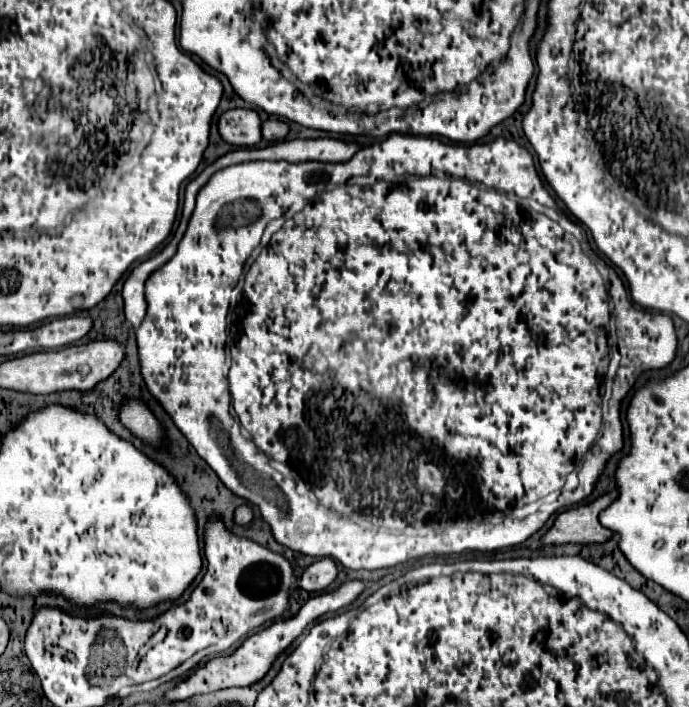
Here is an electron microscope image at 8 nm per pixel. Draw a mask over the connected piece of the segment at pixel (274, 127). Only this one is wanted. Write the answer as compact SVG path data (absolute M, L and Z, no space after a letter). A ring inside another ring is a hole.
M267 120L263 122L263 138L267 142L277 142L277 140L283 140L289 132L289 126L281 120Z

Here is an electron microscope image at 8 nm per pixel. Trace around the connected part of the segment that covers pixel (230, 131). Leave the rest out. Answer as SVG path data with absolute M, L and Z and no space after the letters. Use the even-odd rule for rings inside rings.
M251 108L227 110L219 118L219 132L233 146L257 146L261 142L261 118Z

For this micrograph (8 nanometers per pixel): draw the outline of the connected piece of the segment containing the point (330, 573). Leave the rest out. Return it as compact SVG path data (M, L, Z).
M321 558L319 562L311 564L305 570L305 574L299 580L299 586L307 592L323 592L325 588L329 588L335 582L337 574L339 574L339 570L337 570L335 560Z

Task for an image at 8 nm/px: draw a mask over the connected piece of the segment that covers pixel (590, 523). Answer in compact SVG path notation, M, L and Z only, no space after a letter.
M615 492L605 494L585 506L571 508L557 516L553 528L543 536L541 544L591 544L591 542L605 542L611 538L611 532L603 528L597 520L599 512L609 506L609 502L615 498Z

